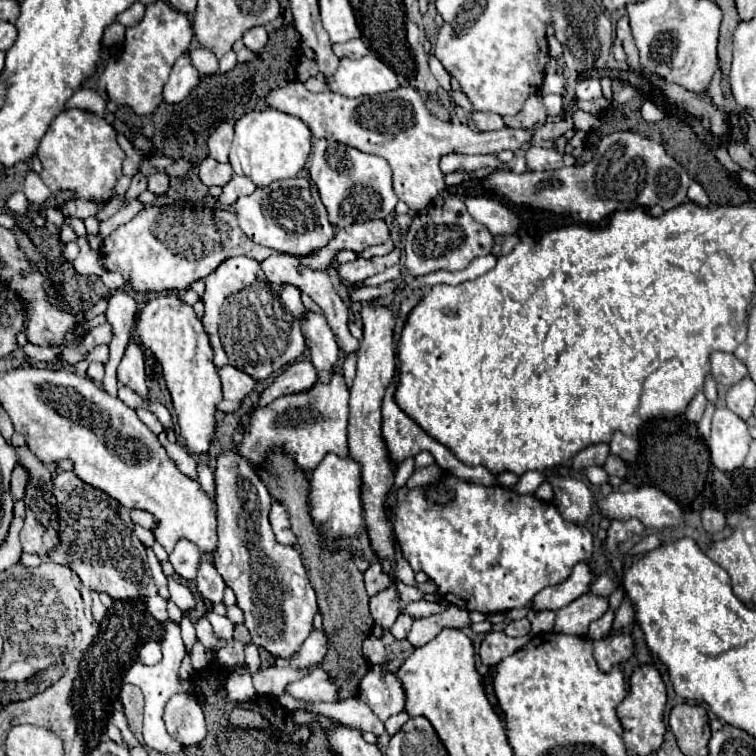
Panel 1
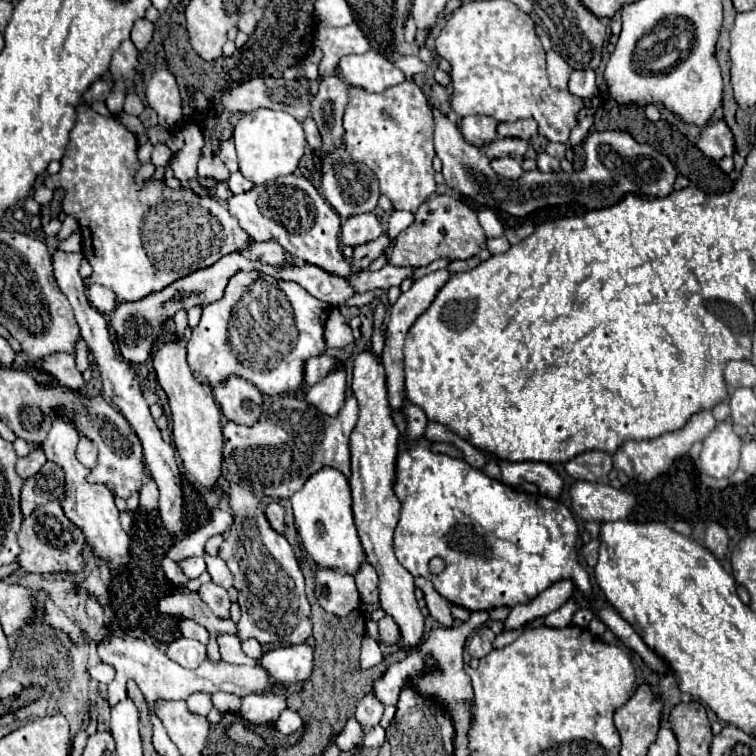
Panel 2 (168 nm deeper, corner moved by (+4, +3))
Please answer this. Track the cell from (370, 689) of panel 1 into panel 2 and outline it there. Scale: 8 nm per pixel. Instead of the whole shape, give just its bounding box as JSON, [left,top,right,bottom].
[355,693,383,735]

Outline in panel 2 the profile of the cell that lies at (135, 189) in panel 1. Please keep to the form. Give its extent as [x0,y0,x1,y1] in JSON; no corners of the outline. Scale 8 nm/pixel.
[150,143,172,167]

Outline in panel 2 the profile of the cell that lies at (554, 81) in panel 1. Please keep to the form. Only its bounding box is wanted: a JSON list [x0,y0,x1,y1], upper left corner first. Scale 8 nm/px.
[547,49,571,89]

